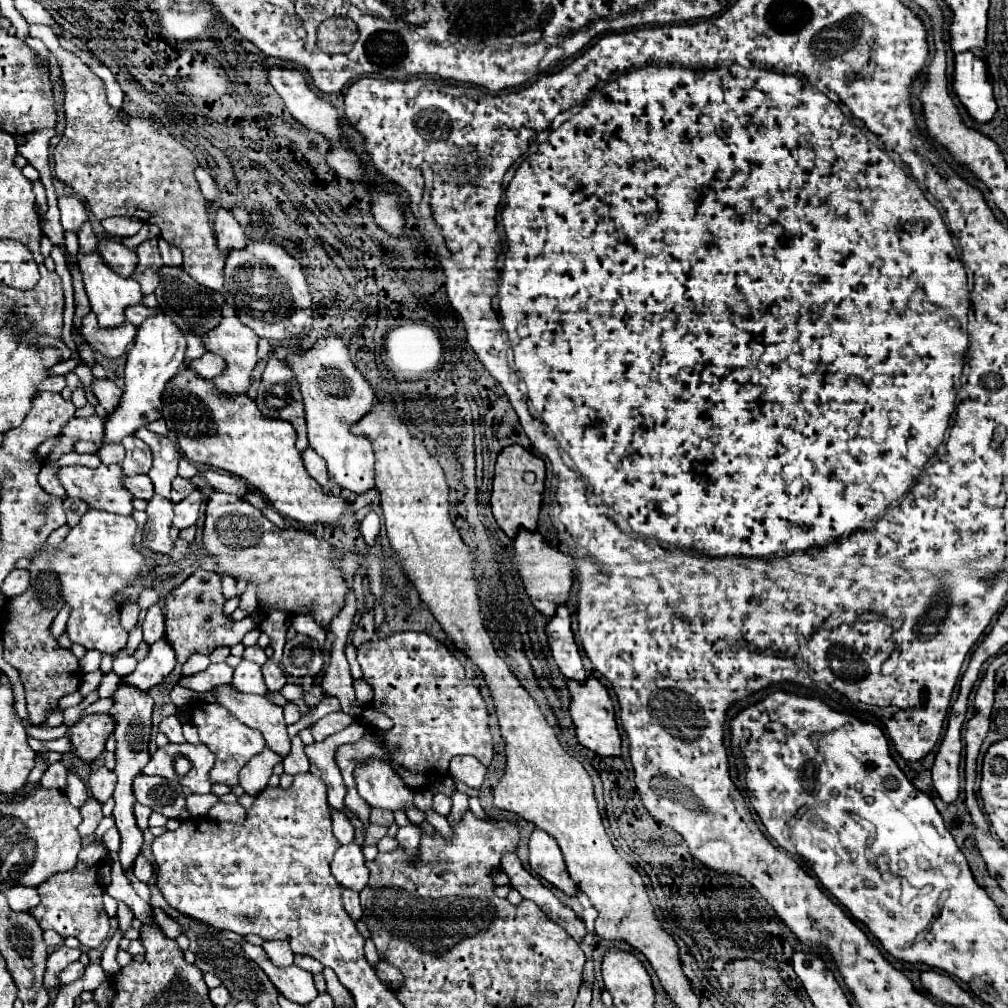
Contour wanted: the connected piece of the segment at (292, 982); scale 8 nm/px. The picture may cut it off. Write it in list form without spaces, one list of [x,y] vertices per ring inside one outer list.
[[[243,943],[243,951],[247,953],[249,959],[253,959],[265,971],[265,975],[275,985],[275,989],[281,995],[285,995],[287,999],[291,999],[299,1005],[305,1005],[305,1003],[313,1001],[319,995],[315,985],[313,985],[313,975],[309,971],[299,969],[295,965],[275,967],[269,961],[265,949],[257,947],[257,945],[251,945],[251,943]]]

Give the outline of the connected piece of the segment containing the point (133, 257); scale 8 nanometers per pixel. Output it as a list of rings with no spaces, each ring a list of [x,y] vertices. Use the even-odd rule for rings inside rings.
[[[103,239],[103,241],[99,241],[97,251],[99,251],[101,257],[105,259],[105,263],[107,263],[115,273],[119,273],[121,277],[133,275],[137,263],[139,263],[137,251],[127,249],[123,243],[119,243],[119,241],[115,241],[115,239]]]

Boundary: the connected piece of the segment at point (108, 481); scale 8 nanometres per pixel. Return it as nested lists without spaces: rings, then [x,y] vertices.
[[[81,465],[65,467],[59,471],[59,481],[63,483],[67,497],[77,497],[77,499],[85,501],[91,509],[109,511],[109,513],[117,513],[117,515],[129,515],[129,517],[133,513],[135,497],[123,485],[123,469],[119,465],[99,465],[97,469],[89,469],[89,467],[81,467]]]

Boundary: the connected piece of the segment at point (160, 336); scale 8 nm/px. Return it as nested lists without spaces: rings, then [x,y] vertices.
[[[161,311],[145,319],[141,323],[135,343],[131,351],[127,353],[127,365],[125,365],[125,393],[121,399],[121,405],[117,411],[109,415],[105,421],[105,439],[103,441],[121,441],[127,435],[133,435],[139,427],[149,425],[151,421],[161,419],[161,391],[165,389],[165,383],[177,375],[177,371],[183,365],[185,359],[185,347],[187,341],[181,333],[181,329]]]

